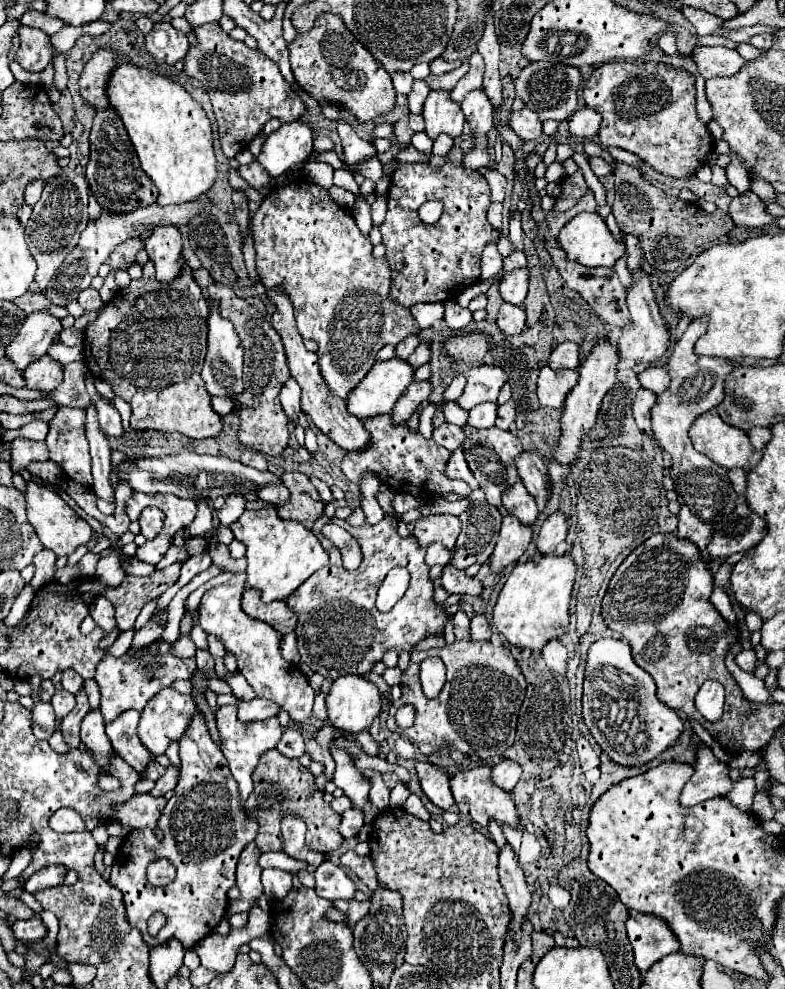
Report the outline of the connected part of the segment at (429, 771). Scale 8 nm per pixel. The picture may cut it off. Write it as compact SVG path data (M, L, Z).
M416 762L416 772L428 800L442 810L450 810L454 806L454 798L450 792L450 778L446 770L430 762Z

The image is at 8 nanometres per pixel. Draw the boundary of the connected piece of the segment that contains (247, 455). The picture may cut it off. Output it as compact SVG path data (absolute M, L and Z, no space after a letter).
M246 450L244 454L242 454L242 458L240 458L244 464L248 464L248 466L252 466L252 468L256 468L256 470L268 470L268 462L266 462L266 458L262 456L262 454L258 454L258 452L252 452L252 450Z

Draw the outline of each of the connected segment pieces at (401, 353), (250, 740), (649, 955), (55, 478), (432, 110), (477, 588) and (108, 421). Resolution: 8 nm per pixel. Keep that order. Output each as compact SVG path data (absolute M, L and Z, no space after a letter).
M410 334L410 338L404 338L404 340L396 346L396 356L398 356L398 358L408 358L408 356L416 350L418 344L420 344L420 336L418 336L418 334Z
M226 704L226 706L220 706L218 714L216 714L216 724L218 724L218 732L220 738L222 738L222 748L224 748L224 756L230 764L230 770L232 770L232 776L234 780L238 782L238 788L242 790L242 810L244 810L244 804L250 796L250 782L252 782L252 772L254 768L258 766L258 758L262 752L270 750L270 748L276 748L284 728L280 726L278 718L272 716L268 720L260 720L260 722L240 722L238 720L238 708L232 706L232 704Z
M632 912L626 920L626 930L634 948L634 964L640 972L646 972L666 954L680 952L680 944L674 938L674 932L668 930L668 922L662 922L654 914Z
M34 460L34 462L30 462L30 464L26 466L26 470L28 470L32 476L36 476L36 478L48 480L50 484L60 484L60 482L64 480L64 472L62 472L54 462L50 462L50 460L46 460L46 462Z
M432 90L424 102L422 114L426 122L426 134L430 138L436 138L442 132L450 134L452 138L462 134L466 118L460 104L450 98L450 90Z
M446 564L442 570L442 586L450 594L482 596L482 592L484 592L484 584L480 580L466 576L462 570L456 570L452 564Z
M86 378L86 388L88 388L90 398L92 398L94 404L96 404L102 430L104 430L108 436L112 436L112 438L124 436L122 421L118 410L114 408L114 404L110 404L106 398L102 398L102 394L100 394L100 392L96 390L96 386L94 386L94 378Z

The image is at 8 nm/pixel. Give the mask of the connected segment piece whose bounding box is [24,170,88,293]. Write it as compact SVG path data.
M62 170L60 178L46 184L42 198L32 208L32 218L28 220L24 232L26 232L26 244L32 254L32 258L38 264L38 273L35 281L45 292L54 272L64 262L66 254L74 250L78 244L80 232L88 224L88 184L84 174L76 174L74 170Z

